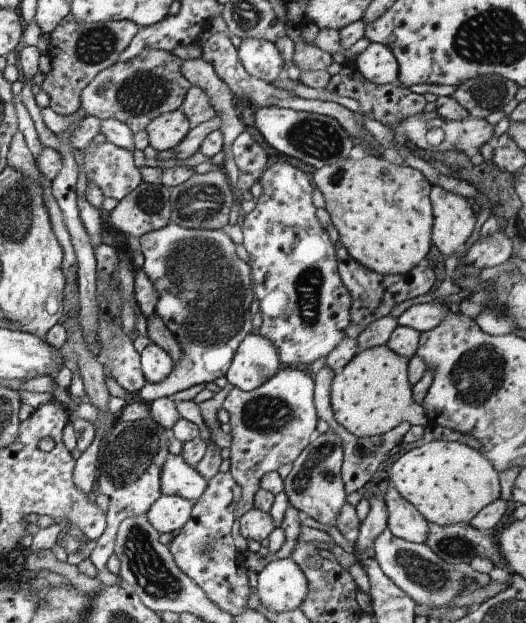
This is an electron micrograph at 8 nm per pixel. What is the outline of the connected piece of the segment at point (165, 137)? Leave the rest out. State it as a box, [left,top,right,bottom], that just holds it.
[146,109,190,152]

